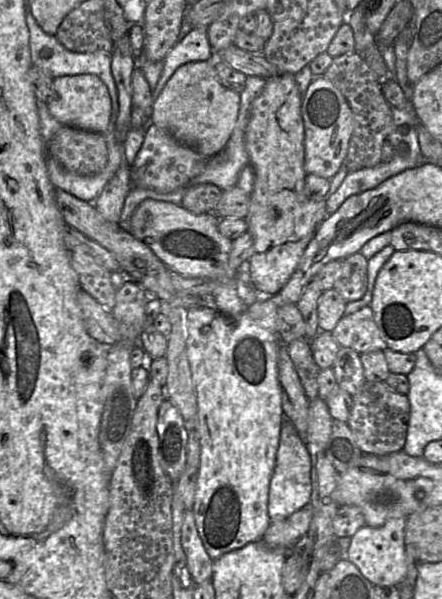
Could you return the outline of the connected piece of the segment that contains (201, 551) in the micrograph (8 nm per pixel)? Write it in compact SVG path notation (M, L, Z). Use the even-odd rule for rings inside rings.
M193 508L185 511L181 529L181 543L187 558L188 567L195 583L212 578L213 560L207 553L199 536Z

